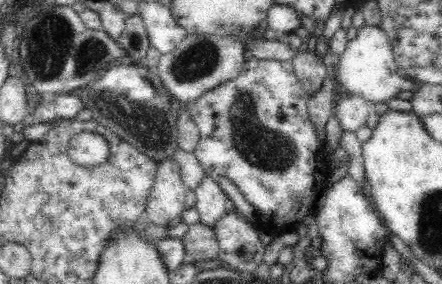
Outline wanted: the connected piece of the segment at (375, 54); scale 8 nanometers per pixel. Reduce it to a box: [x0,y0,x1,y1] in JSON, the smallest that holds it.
[335,26,415,106]

